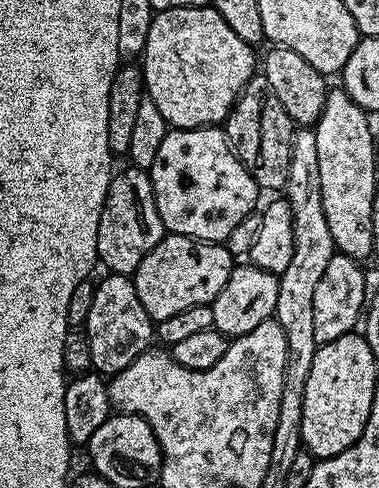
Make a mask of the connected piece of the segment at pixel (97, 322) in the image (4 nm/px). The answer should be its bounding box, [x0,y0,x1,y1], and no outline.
[85,273,153,375]

